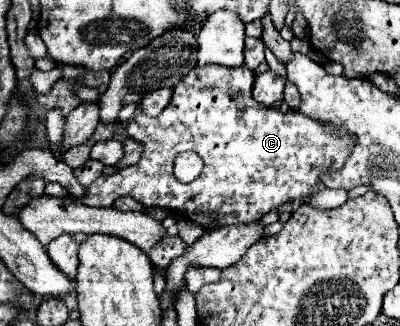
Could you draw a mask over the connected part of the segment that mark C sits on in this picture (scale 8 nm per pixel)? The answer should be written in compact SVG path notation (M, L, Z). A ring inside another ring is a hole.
M210 64L210 68L194 68L194 72L184 76L174 86L172 102L166 112L162 112L162 116L152 118L146 114L134 114L134 118L128 122L126 132L132 132L132 138L144 144L144 154L140 162L130 168L118 170L114 176L100 176L88 186L84 196L72 200L84 206L110 208L118 198L128 194L144 206L148 204L180 210L206 230L228 224L248 224L250 220L258 220L270 210L280 208L290 200L306 200L318 190L324 174L334 174L342 170L356 140L354 136L348 136L342 128L338 132L336 126L318 122L298 110L280 112L278 108L254 102L250 96L252 82L254 72L244 66L214 68ZM188 150L198 152L198 156L204 160L204 170L202 176L198 176L194 182L182 184L174 176L172 166L176 156Z

